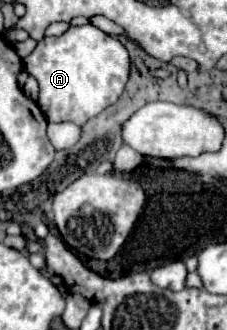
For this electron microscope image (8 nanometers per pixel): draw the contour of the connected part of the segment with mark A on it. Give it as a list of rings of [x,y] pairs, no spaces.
[[[93,25],[71,27],[61,37],[41,39],[23,65],[39,83],[37,105],[49,123],[87,123],[119,99],[129,77],[129,55],[123,43]]]

